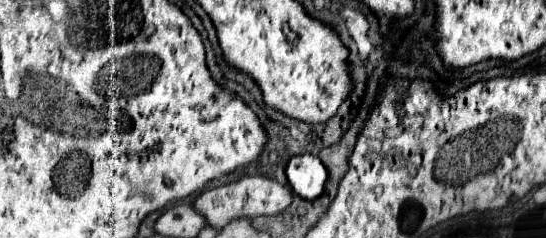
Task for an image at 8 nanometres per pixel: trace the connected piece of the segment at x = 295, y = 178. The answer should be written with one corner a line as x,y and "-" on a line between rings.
303,153
287,161
285,175
297,195
301,195
303,199
317,199
325,189
327,169
319,161
319,157

